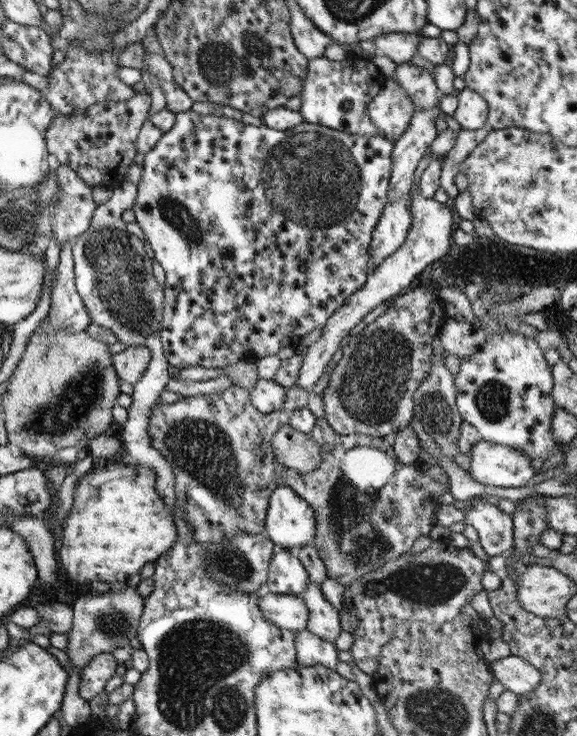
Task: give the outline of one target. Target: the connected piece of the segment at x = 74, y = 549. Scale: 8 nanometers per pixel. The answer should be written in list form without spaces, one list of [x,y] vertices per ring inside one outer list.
[[[106,465],[84,474],[75,483],[73,506],[61,532],[59,562],[67,570],[69,578],[79,583],[106,582],[110,585],[124,584],[131,574],[137,574],[143,564],[157,560],[177,540],[174,516],[165,508],[165,503],[155,488],[154,474],[141,465]]]

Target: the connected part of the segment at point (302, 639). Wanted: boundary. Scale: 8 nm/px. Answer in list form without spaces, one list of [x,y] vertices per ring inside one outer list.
[[[306,628],[299,630],[293,638],[293,648],[297,665],[311,667],[321,665],[325,668],[335,669],[337,661],[337,650],[333,644],[315,636]]]

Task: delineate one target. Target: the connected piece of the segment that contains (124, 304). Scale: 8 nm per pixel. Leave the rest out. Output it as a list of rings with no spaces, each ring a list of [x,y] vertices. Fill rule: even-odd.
[[[121,181],[117,188],[113,188],[109,200],[96,206],[89,227],[81,236],[74,238],[70,248],[75,292],[85,304],[85,311],[91,323],[110,330],[116,341],[122,342],[126,347],[143,345],[148,336],[153,336],[158,330],[160,332],[163,313],[164,285],[159,284],[152,275],[151,260],[145,253],[143,244],[132,234],[127,233],[126,224],[120,219],[124,210],[133,207],[135,196],[136,185]]]

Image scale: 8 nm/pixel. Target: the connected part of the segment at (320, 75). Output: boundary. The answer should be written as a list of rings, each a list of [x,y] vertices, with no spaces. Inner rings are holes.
[[[321,56],[308,59],[306,75],[299,94],[301,105],[298,113],[304,122],[326,126],[349,134],[373,136],[379,133],[379,135],[385,136],[366,116],[366,106],[380,91],[386,77],[369,60],[365,59],[361,66],[359,66],[359,62],[363,62],[363,60],[353,62],[352,59],[343,59],[335,62]]]

